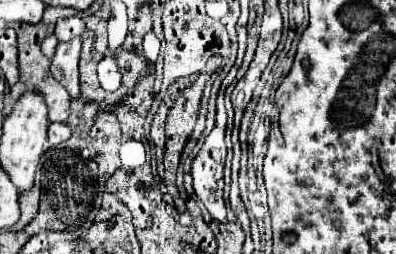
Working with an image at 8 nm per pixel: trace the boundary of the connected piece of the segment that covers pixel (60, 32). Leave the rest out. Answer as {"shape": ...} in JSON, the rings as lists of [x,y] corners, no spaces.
{"shape":[[[66,17],[66,19],[58,19],[54,35],[58,37],[58,41],[70,41],[70,39],[82,35],[84,29],[86,29],[86,25],[80,17]]]}

